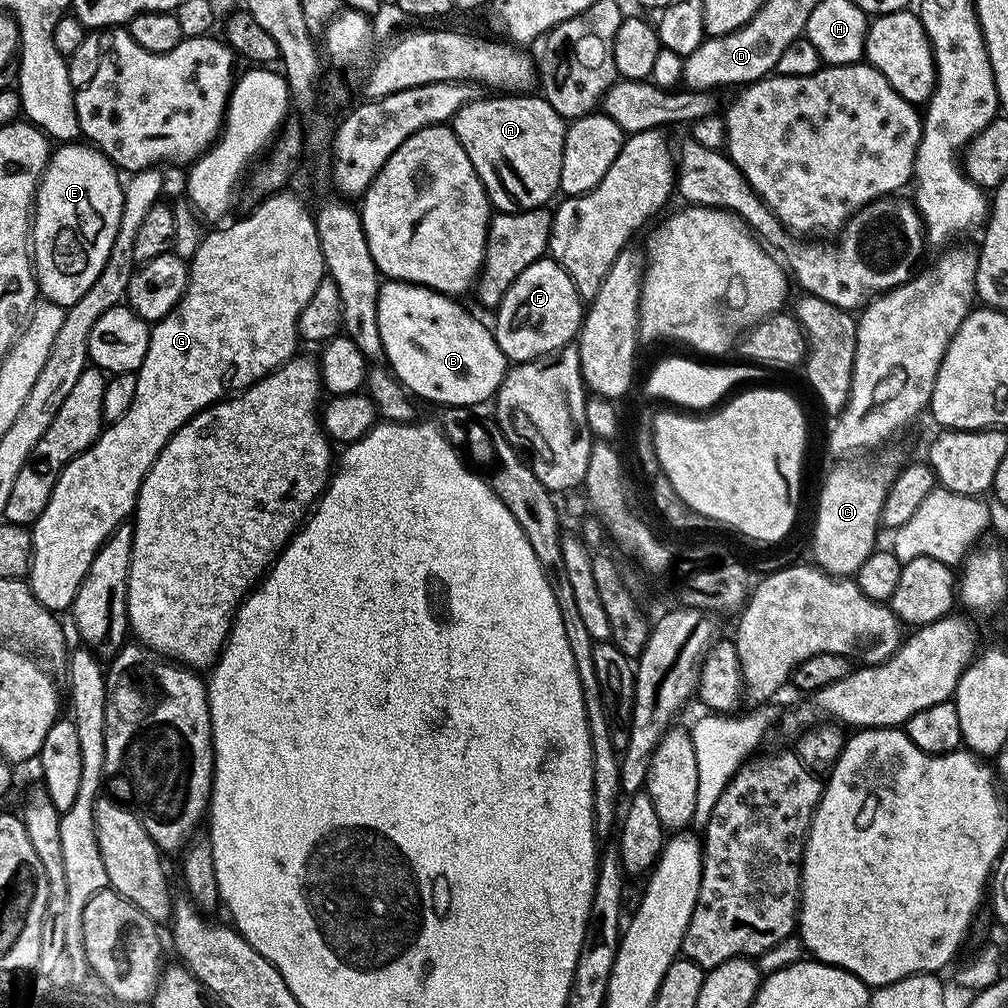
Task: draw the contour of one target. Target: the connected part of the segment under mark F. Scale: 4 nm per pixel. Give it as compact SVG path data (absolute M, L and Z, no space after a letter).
M541 258L526 266L526 270L514 278L500 307L495 309L497 344L509 361L536 360L573 343L584 321L585 311L585 301L580 299L570 274L566 274L556 260Z

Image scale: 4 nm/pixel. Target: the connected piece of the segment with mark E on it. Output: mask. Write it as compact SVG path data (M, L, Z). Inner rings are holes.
M88 142L61 143L56 152L53 151L48 158L48 165L40 175L40 185L36 187L36 199L34 201L34 219L30 225L30 255L34 261L34 271L36 274L36 286L39 295L43 299L49 300L52 304L58 304L61 308L67 310L90 286L94 286L94 278L102 274L102 266L106 266L106 258L110 258L110 250L114 246L114 238L118 234L118 226L122 218L122 202L124 201L124 184L122 183L121 173L115 164L100 151L99 148Z

